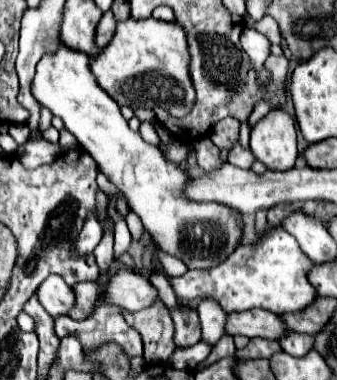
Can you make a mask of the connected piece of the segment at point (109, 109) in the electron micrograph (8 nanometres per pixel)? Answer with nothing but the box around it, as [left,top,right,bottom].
[32,45,244,269]

